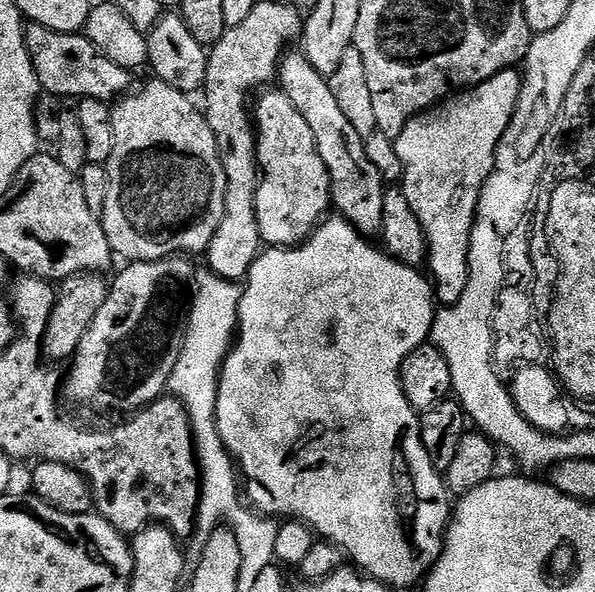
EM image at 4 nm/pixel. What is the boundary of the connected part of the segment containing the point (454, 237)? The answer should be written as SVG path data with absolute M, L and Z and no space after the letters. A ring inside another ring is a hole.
M507 69L472 89L457 92L439 105L424 110L406 123L402 135L395 138L396 157L404 168L404 201L420 224L428 249L428 269L434 286L434 297L441 306L457 305L466 290L468 252L476 209L480 206L480 192L492 174L498 143L506 135L506 127L516 110L520 98L522 77L516 69Z

